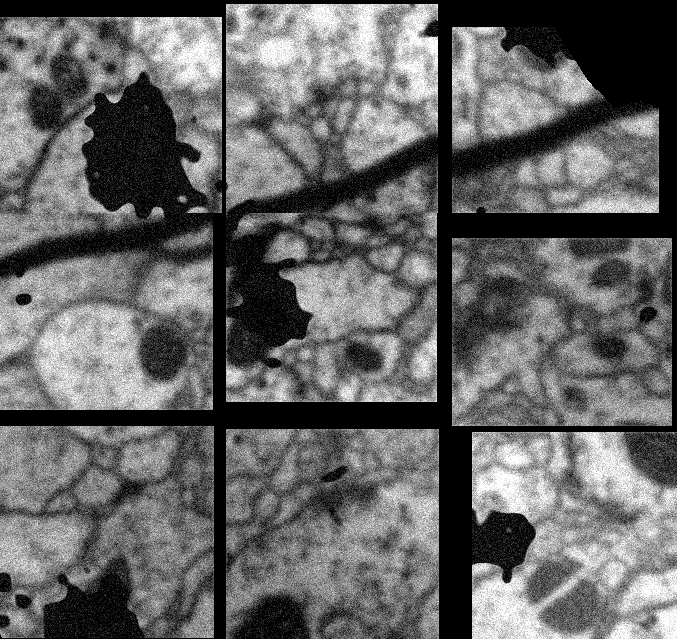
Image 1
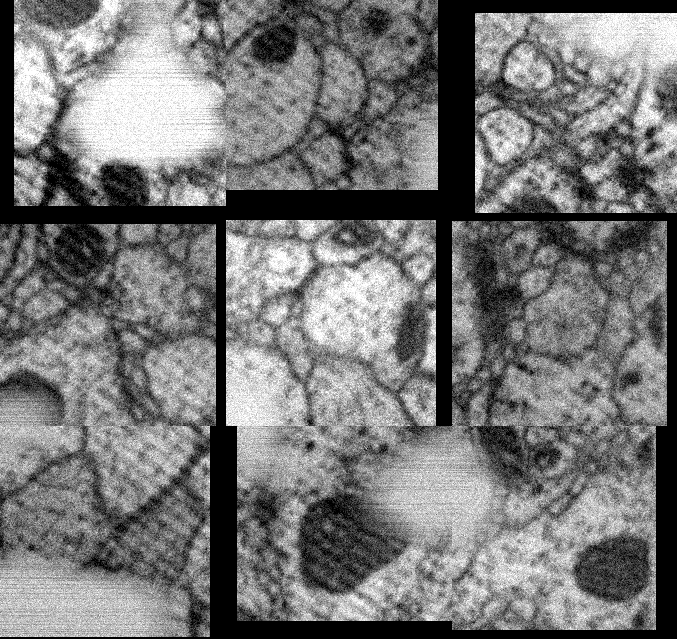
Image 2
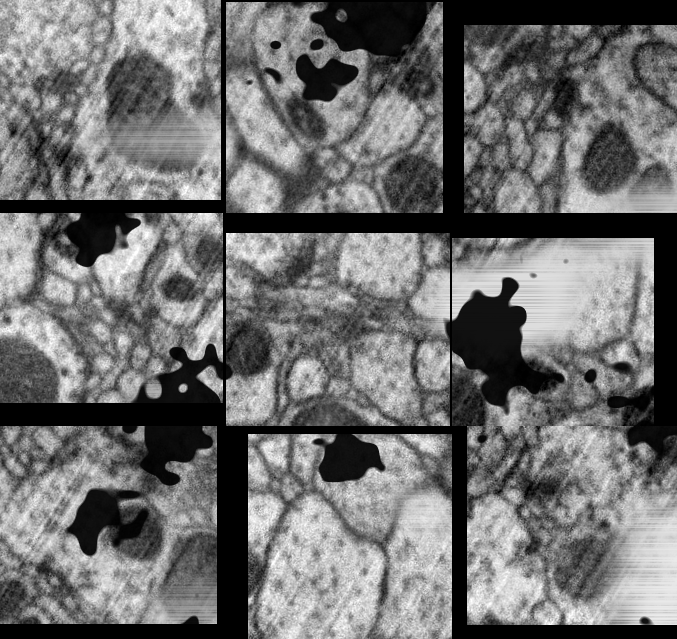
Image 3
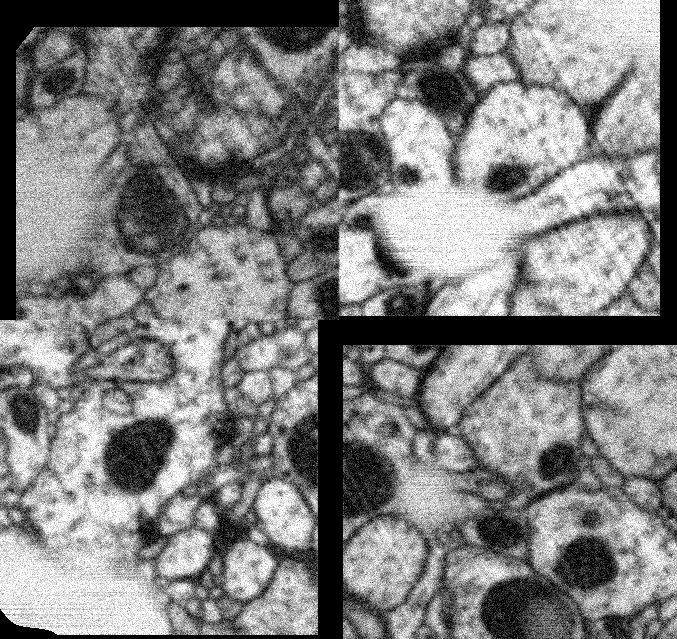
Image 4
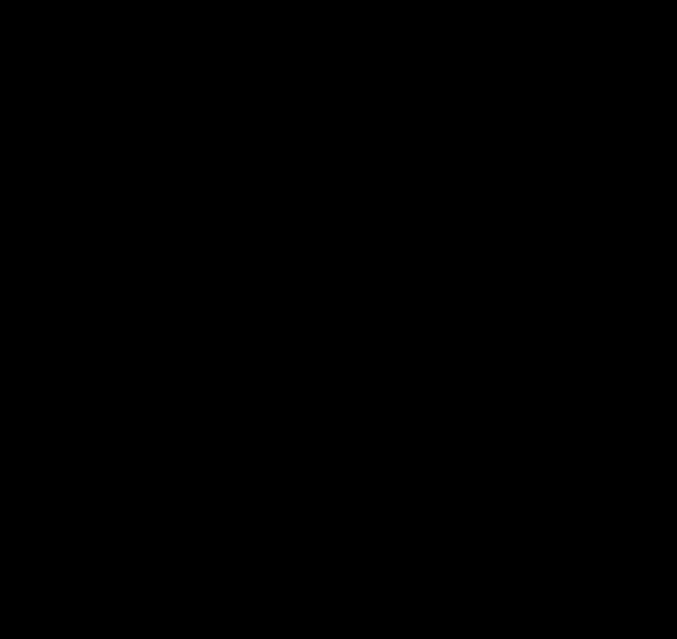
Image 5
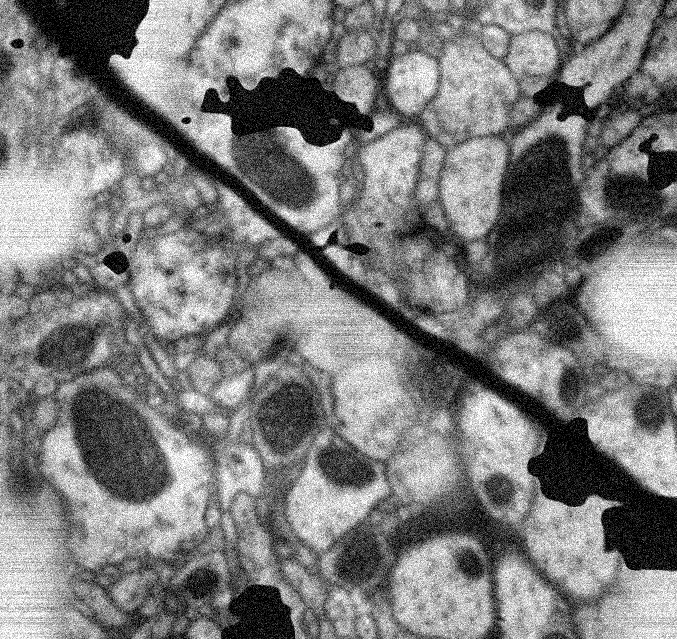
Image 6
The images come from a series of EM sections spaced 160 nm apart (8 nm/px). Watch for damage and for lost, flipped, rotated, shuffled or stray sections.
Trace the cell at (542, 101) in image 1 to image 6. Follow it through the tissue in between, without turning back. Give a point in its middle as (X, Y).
(475, 96)

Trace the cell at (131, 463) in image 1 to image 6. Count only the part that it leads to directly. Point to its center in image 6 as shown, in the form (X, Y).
(339, 488)

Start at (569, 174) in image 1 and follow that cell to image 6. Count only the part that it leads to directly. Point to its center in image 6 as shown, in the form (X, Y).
(355, 87)

